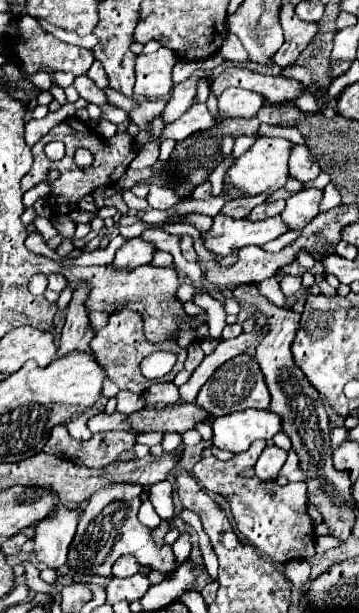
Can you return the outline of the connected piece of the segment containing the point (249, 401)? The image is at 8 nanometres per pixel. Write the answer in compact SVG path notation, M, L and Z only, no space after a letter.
M239 354L231 360L227 360L225 364L221 364L213 376L203 384L199 396L197 396L197 406L203 408L207 414L213 416L225 416L225 414L233 414L233 412L241 412L247 408L267 408L269 406L269 390L265 386L263 374L257 366L257 362L253 358L249 358L249 354Z

